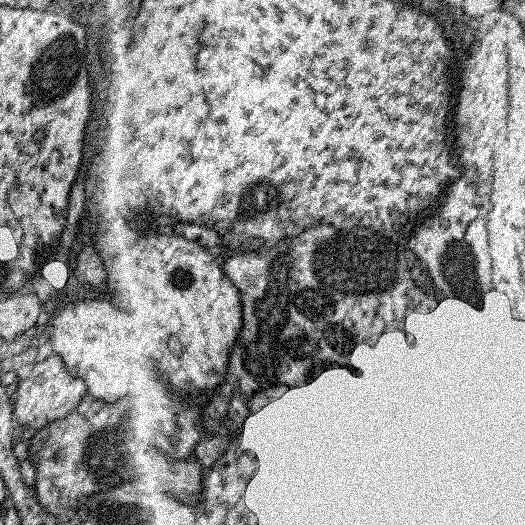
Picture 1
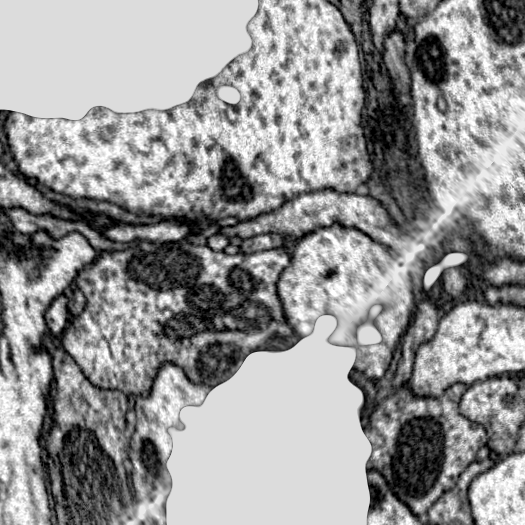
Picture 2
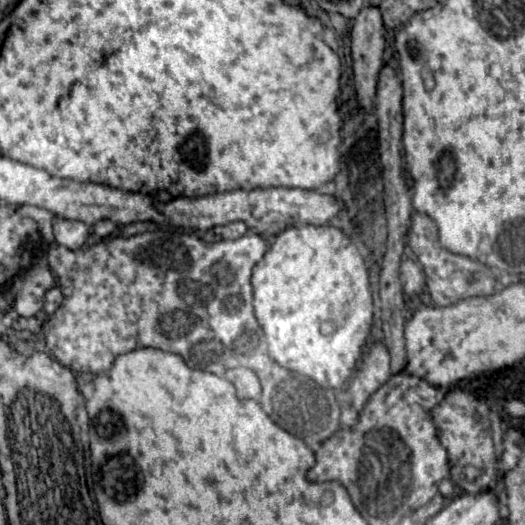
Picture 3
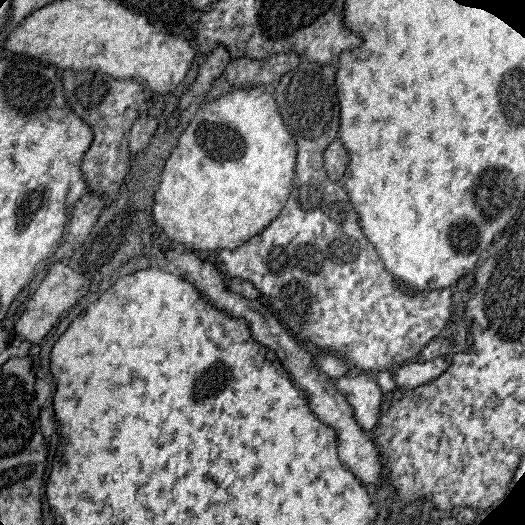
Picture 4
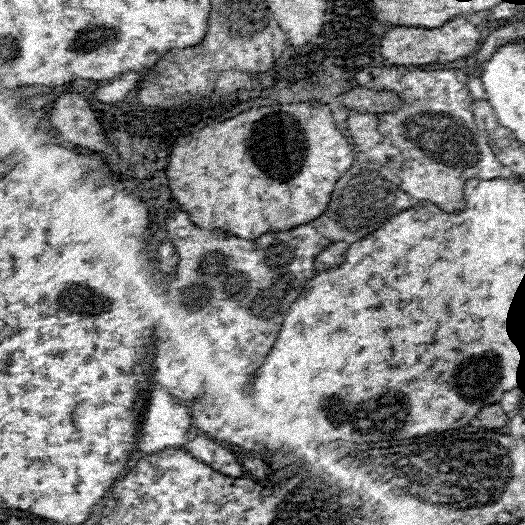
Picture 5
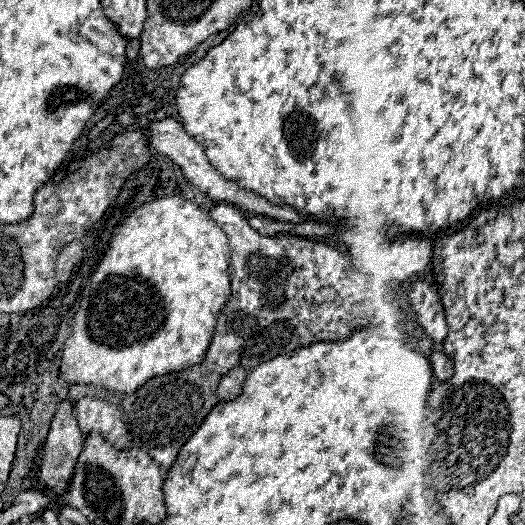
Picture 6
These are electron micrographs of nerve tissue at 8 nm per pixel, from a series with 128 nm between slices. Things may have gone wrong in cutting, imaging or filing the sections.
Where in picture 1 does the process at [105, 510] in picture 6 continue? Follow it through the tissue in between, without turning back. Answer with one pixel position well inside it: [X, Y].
[79, 454]

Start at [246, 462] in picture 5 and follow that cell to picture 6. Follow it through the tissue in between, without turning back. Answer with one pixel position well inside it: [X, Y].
[441, 368]

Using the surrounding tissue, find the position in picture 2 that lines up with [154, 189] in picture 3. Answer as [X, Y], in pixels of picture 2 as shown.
[180, 212]

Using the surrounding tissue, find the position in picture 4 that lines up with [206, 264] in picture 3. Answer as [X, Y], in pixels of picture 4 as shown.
[284, 280]

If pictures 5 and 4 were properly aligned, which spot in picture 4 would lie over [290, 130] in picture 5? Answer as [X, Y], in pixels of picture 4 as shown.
[210, 117]

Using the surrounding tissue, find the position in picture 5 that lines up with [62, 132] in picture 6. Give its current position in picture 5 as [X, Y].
[110, 55]

